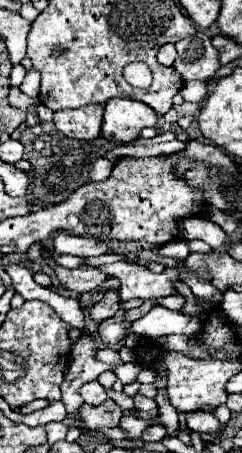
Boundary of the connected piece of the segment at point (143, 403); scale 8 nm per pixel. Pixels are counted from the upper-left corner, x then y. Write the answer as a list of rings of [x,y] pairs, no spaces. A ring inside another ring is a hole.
[[[136,393],[136,395],[134,395],[134,407],[136,407],[136,409],[140,409],[140,411],[146,411],[146,413],[150,413],[150,411],[156,411],[156,409],[158,409],[158,405],[156,405],[156,401],[154,401],[154,399],[148,399],[148,397],[140,395],[140,393]]]

